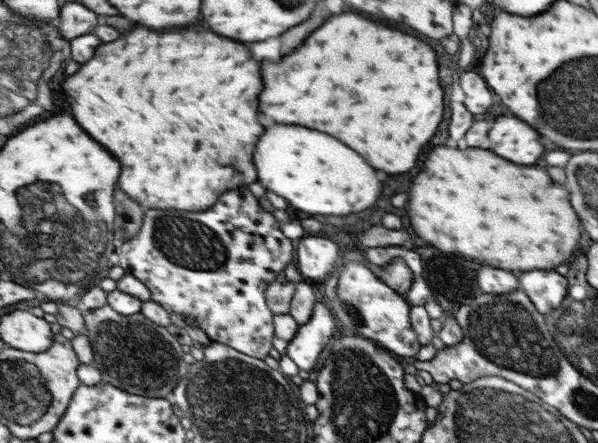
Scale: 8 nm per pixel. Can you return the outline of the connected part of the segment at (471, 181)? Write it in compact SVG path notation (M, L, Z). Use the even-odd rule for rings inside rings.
M438 147L430 153L426 169L412 185L410 219L416 233L428 239L434 247L446 253L462 253L474 257L474 261L480 265L506 271L554 269L576 251L580 241L580 223L574 209L570 207L568 189L554 183L542 167L520 167L504 161L492 151L476 147L466 151Z

